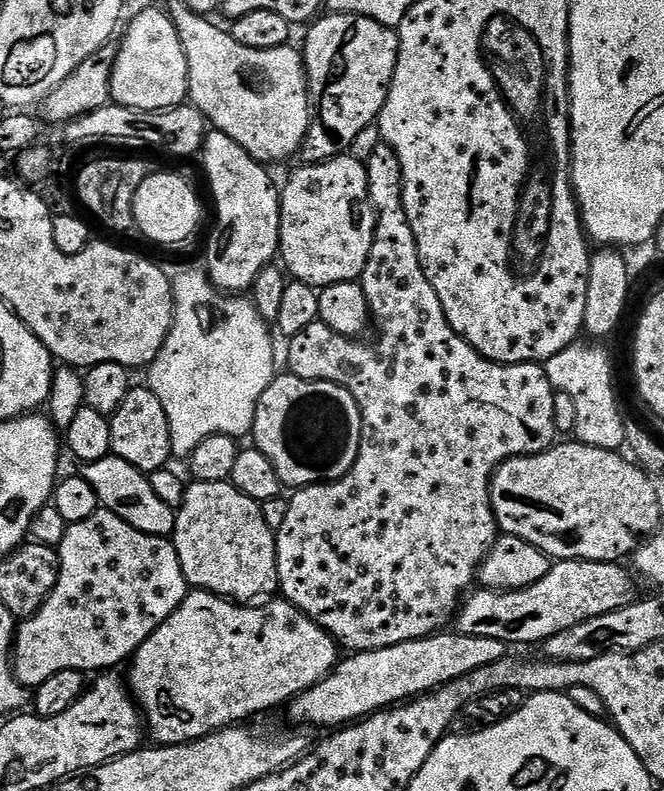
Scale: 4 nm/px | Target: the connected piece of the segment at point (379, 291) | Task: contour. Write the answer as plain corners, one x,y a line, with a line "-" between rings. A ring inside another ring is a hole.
382,142
376,149
374,149
374,154
370,154
370,158
364,161
364,169
366,170
366,182
368,183
368,189
370,190
370,202
372,203
372,209
376,212
376,229
374,230
374,242
370,246
370,258
364,267
362,283
364,285
364,293
366,294
366,302
372,311
372,324
374,325
374,328
377,328
377,330
380,331
380,337
377,338
376,345
371,348
368,344
360,344
364,342
361,342
359,339
349,338
342,334
334,334
334,330
330,330
330,326
326,326
319,322
311,324
310,326
306,326
306,330
302,330
302,334
291,337
291,339
287,341
287,371
291,373
291,375
302,378
303,380
325,380
326,382
334,382
343,388
348,388
350,394
354,398
354,402
358,402
360,413
364,419
364,426
367,431
365,431
363,440
360,441
360,453
354,462
354,466
341,480
333,480
326,484
311,484
308,488
302,488
291,493
288,502
290,510
286,514
286,522
282,522
282,526
275,533
276,557
278,558
278,578
280,579
279,595
283,597
283,599
287,600
289,604
294,604
298,610
305,612
305,614
310,617
319,628
326,630
341,649
348,648
344,650
351,650
353,653
373,652
374,650
382,650
383,648
389,648
390,646
398,646
402,642
410,642
411,640
421,640
427,636
435,636
436,633
445,631
445,629
451,625
448,624
451,620
453,623
454,617
457,615
458,609
462,601
465,599
466,593
477,583
480,563
484,561
486,554
494,546
498,535
496,515
492,509
493,474
495,474
496,469
499,468
500,465
504,464
508,460
513,460
515,456
537,456
539,452
545,452
547,448
552,447
552,445
557,443
558,440
558,433
554,426
554,398
556,397
556,392
554,391
551,382
547,380
547,375
545,374
543,367
541,367
540,364
495,364
493,360
487,360
482,353
475,352
464,339
457,336
454,329
450,326
450,322
442,310
442,302
438,302
438,294
434,290
434,286
430,286
430,282
424,273
422,262
419,261
418,242
415,241
414,232
410,228
410,222
407,221
406,210
403,209
403,168
399,161
398,154
394,152
390,145

